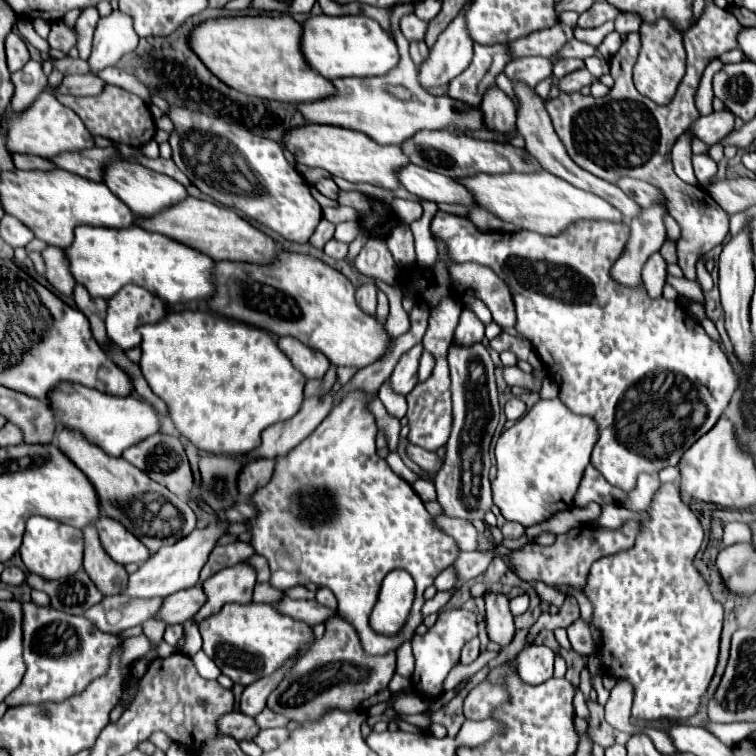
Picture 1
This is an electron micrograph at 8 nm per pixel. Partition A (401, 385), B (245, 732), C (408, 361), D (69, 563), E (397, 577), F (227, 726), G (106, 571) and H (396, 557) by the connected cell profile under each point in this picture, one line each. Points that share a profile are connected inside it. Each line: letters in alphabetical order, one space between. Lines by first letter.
A C
B F
D
E
G
H

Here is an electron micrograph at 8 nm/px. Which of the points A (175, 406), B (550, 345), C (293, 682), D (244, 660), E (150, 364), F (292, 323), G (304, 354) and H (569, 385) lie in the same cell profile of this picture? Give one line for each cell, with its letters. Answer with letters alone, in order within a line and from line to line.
A E
B H
C
D
F
G

